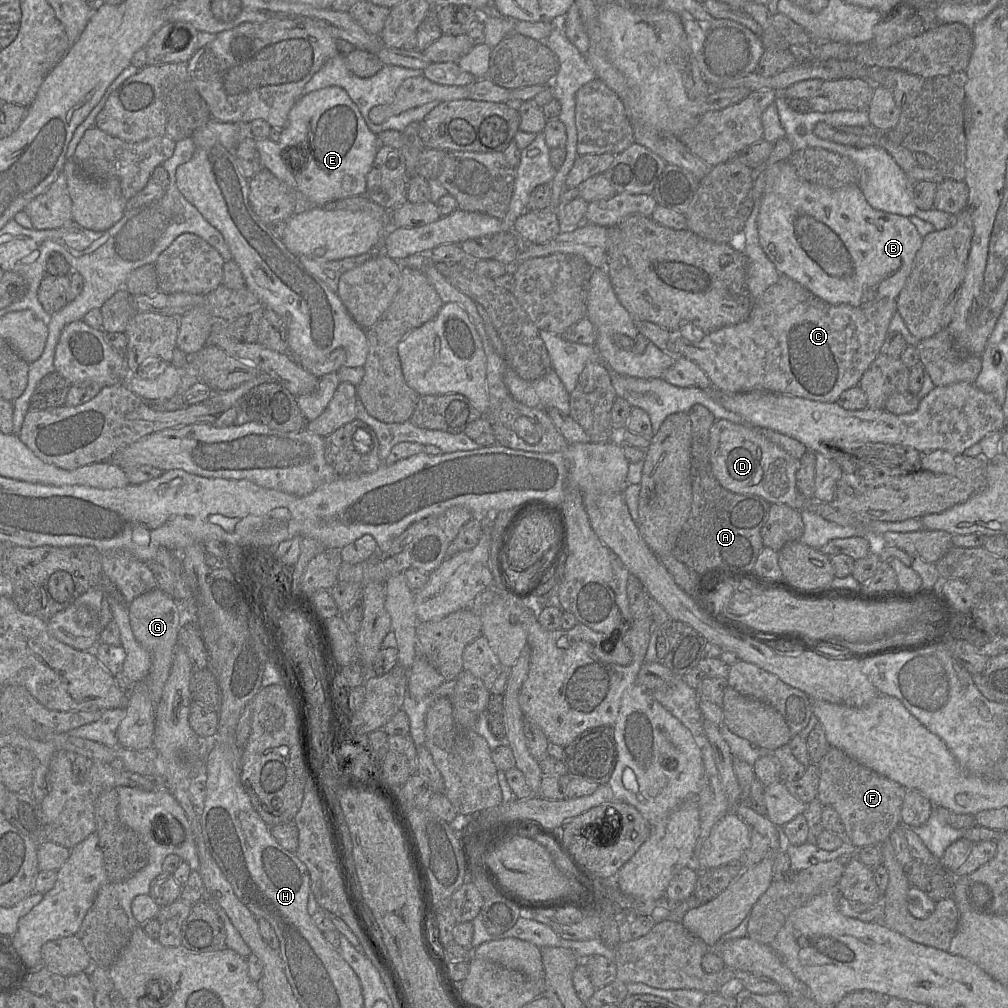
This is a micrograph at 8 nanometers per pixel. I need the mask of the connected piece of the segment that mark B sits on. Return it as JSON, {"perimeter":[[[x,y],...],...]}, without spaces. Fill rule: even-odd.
{"perimeter":[[[788,160],[767,166],[765,173],[766,184],[758,215],[759,242],[781,275],[790,277],[830,304],[860,307],[884,298],[898,298],[923,242],[908,217],[872,208],[858,185],[831,189],[810,183],[798,176]]]}

